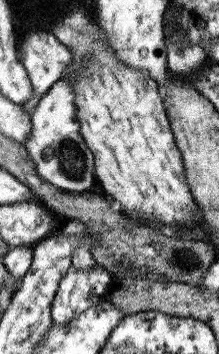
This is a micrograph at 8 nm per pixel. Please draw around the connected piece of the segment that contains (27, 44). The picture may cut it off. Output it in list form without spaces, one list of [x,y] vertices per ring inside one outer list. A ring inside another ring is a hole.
[[[35,31],[25,37],[19,58],[31,79],[34,97],[23,108],[31,114],[40,98],[57,82],[71,63],[72,54],[52,32]]]

